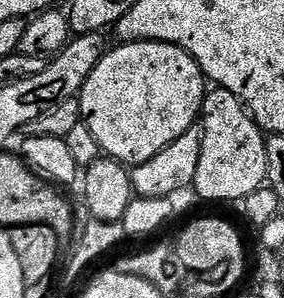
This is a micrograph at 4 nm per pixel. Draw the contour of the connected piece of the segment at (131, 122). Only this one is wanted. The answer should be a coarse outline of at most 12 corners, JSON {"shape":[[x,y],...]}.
{"shape":[[171,43],[107,50],[82,122],[137,165],[199,122],[208,80]]}

